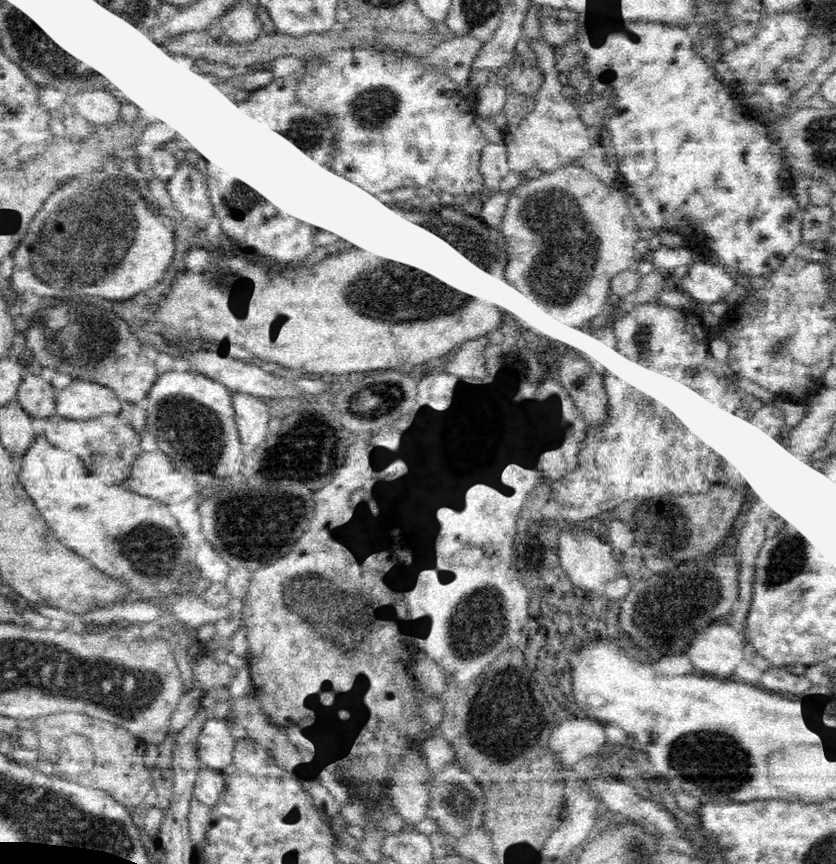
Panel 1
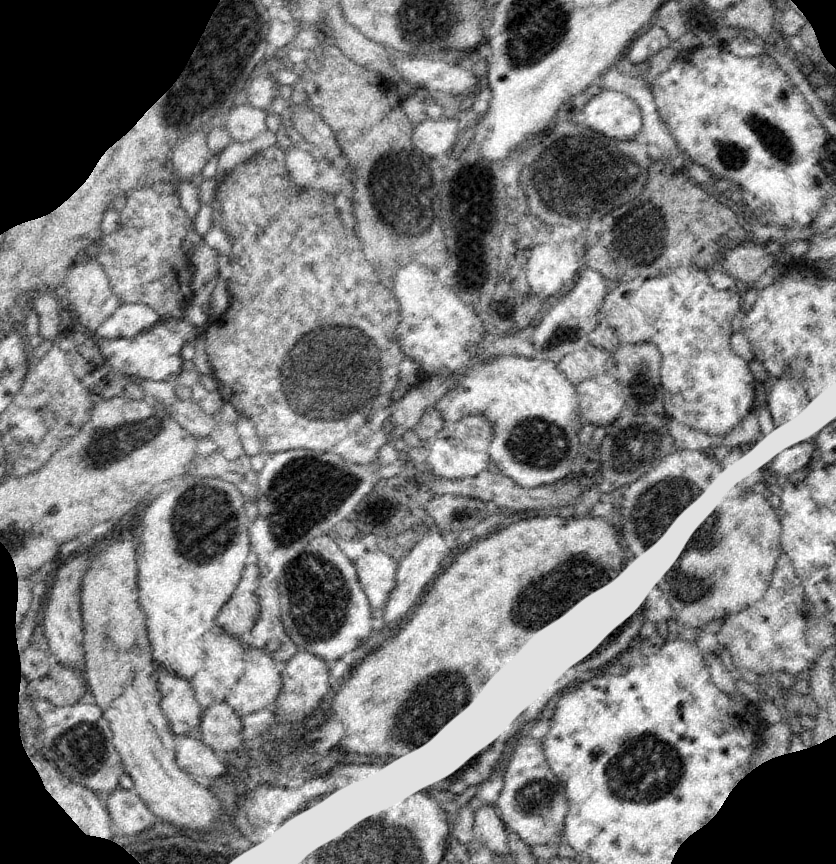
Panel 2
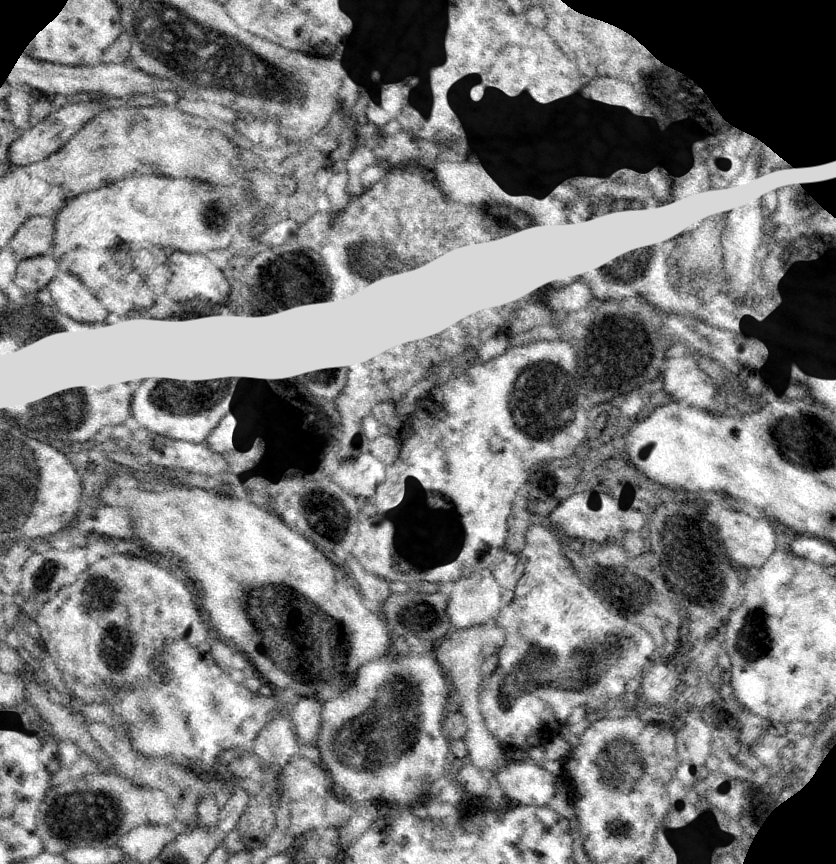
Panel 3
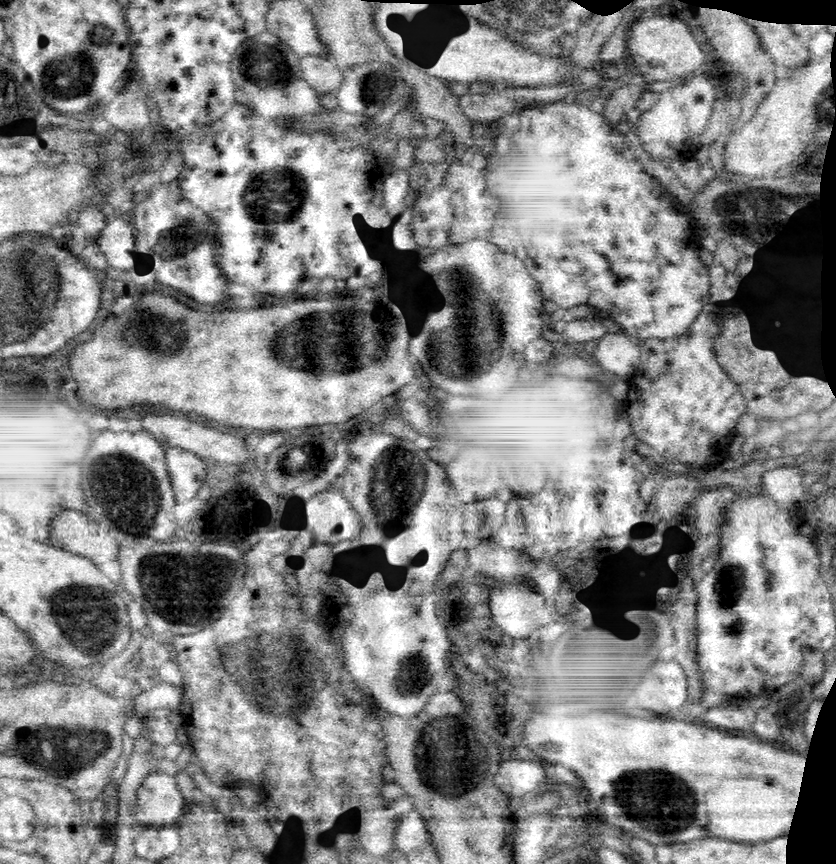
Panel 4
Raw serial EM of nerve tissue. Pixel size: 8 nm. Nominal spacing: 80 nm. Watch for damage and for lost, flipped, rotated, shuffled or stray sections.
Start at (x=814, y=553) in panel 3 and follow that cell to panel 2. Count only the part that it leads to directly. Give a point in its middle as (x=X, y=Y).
(x=655, y=39)

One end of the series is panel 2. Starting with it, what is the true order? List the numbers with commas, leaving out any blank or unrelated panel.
2, 4, 1, 3

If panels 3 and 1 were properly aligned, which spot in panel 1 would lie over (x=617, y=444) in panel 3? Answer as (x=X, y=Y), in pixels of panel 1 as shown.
(x=559, y=639)

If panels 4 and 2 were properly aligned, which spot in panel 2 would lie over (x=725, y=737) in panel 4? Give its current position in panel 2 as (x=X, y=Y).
(x=626, y=38)

